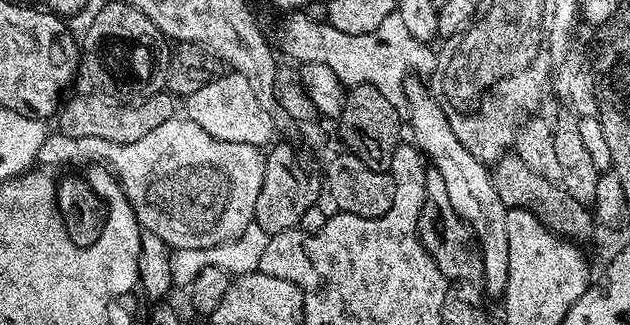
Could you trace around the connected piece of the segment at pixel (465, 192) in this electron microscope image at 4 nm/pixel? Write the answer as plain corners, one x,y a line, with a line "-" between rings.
426,98
419,108
409,109
414,126
413,143
429,160
433,171
444,178
444,186
448,190
448,198
466,223
470,225
476,237
476,243
482,254
482,282
484,292
490,296
501,297
508,282
508,234
506,230
507,207
500,202
500,194
496,194
494,182
487,165
466,148
464,142
458,140
448,124
444,110
433,99

